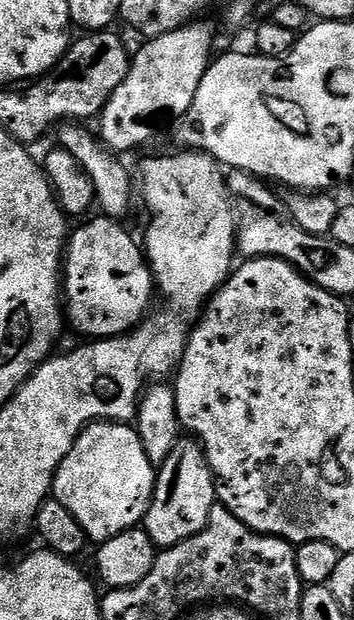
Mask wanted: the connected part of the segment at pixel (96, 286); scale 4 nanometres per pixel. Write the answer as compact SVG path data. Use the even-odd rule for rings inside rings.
M105 214L99 215L99 220L90 220L87 224L82 224L78 229L71 231L68 236L68 243L64 253L64 316L70 324L79 332L82 338L93 338L94 340L109 340L111 336L125 336L127 332L138 327L144 317L151 311L150 299L156 296L156 277L150 270L150 265L146 258L143 245L134 241L134 236L117 219Z

